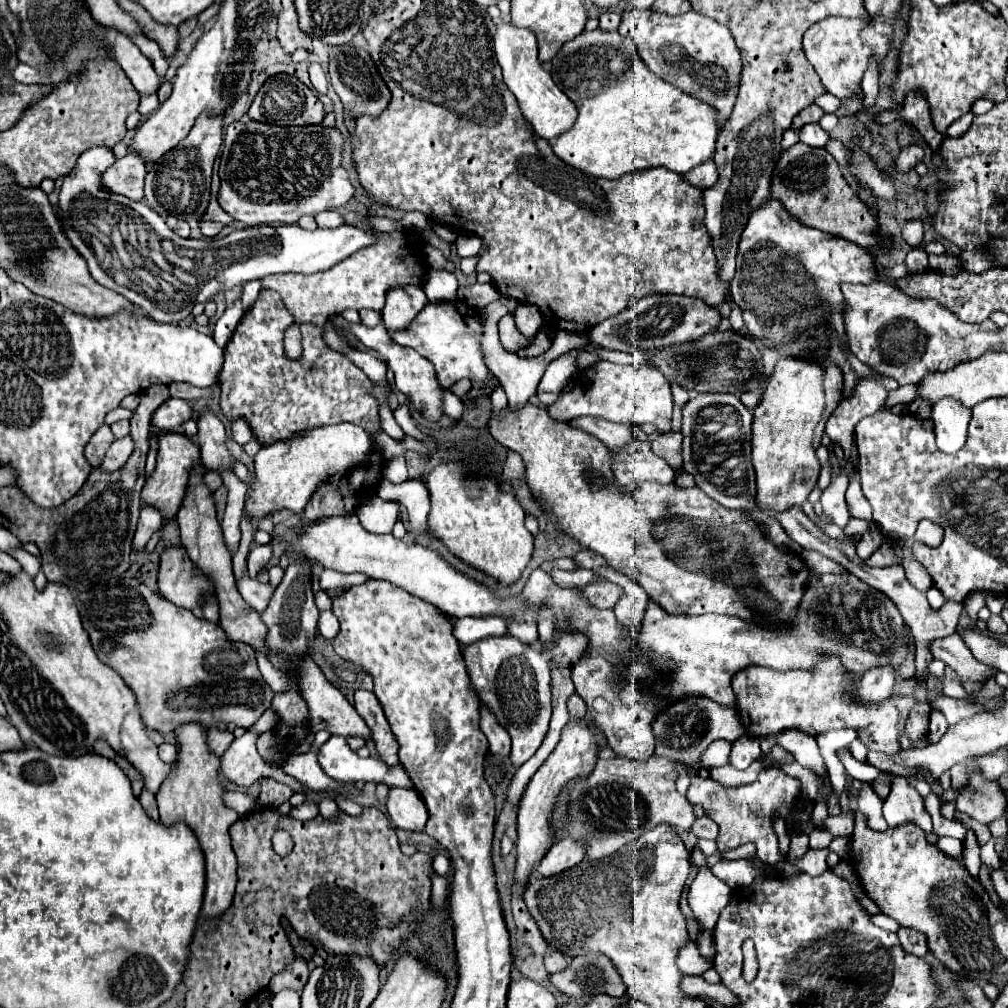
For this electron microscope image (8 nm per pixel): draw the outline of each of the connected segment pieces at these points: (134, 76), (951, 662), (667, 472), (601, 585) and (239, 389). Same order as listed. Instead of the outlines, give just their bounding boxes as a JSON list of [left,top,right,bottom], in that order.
[[113,33,161,93],[931,633,987,681],[613,439,675,493],[583,581,625,607],[219,291,379,445]]

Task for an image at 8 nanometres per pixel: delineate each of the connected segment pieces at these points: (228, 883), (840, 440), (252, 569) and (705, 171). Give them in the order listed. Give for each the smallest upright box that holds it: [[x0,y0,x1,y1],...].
[[157,723,239,919],[825,377,887,455],[247,545,271,577],[683,159,717,189]]

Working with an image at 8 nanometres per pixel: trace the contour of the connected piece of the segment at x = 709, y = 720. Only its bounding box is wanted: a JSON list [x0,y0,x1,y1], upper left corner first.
[653,699,745,763]

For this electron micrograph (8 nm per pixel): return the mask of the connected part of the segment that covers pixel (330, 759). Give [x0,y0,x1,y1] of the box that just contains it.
[319,735,411,789]

